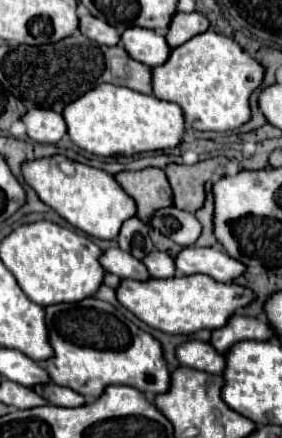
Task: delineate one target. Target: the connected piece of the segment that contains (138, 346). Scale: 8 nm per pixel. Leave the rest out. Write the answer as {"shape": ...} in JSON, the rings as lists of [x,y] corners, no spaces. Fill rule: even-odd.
{"shape":[[[88,298],[78,300],[76,304],[52,304],[44,310],[48,338],[54,350],[54,356],[44,362],[44,368],[54,384],[80,392],[88,402],[96,400],[108,384],[126,384],[146,392],[146,396],[168,390],[170,372],[162,358],[160,342],[132,324],[112,304],[98,298]]]}

